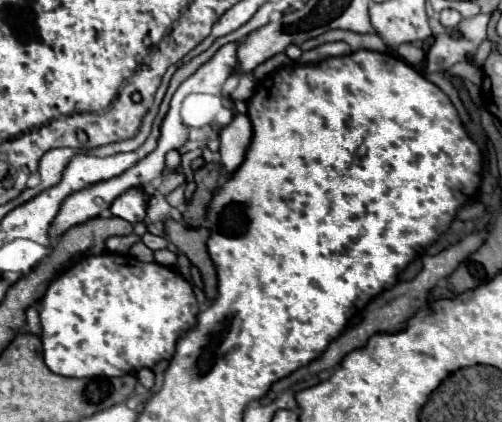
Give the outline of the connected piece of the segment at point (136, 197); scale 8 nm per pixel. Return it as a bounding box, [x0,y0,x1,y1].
[112,188,150,224]

